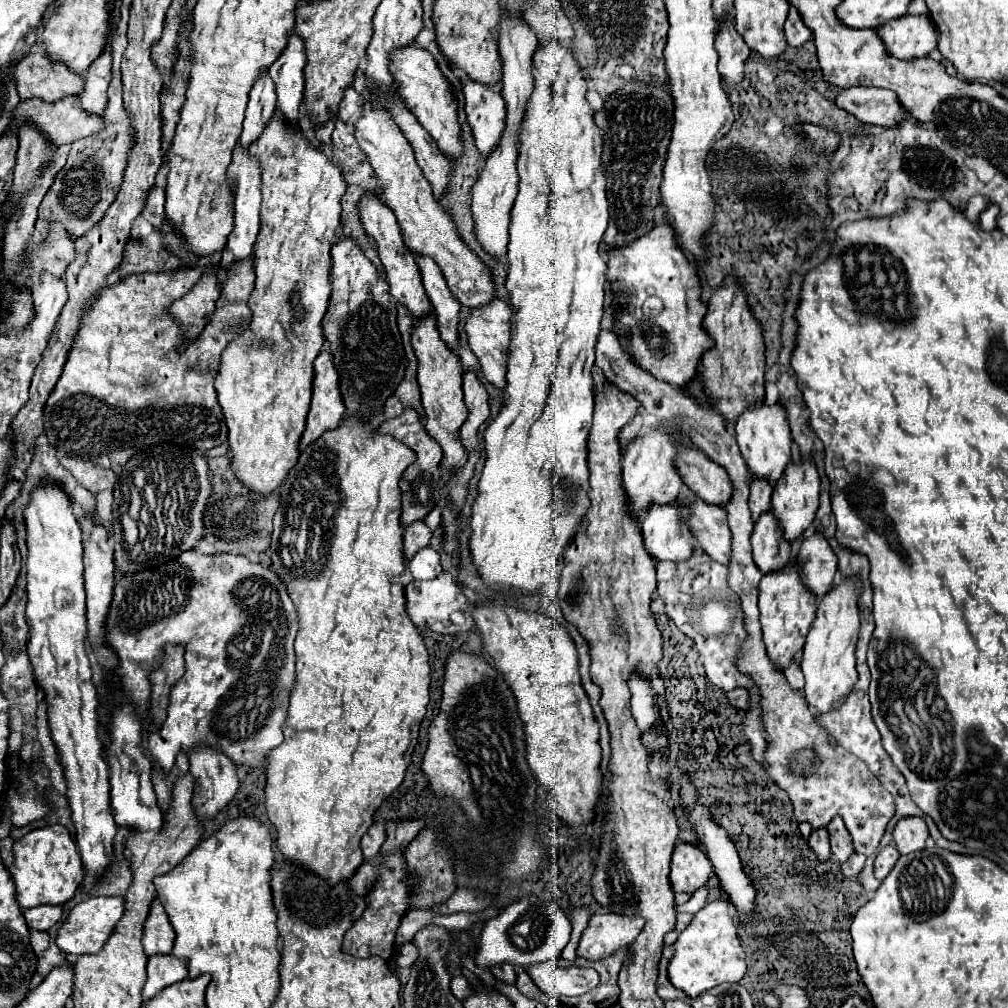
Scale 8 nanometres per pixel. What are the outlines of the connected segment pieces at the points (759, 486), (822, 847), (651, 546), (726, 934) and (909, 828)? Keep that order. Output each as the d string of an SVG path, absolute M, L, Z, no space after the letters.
M753 478L749 482L749 508L753 514L753 522L759 518L759 514L763 514L765 510L771 508L771 484L763 482L763 478Z
M827 828L811 830L811 836L809 836L809 846L817 852L819 862L827 860L827 858L831 856L831 848L829 848L829 832L827 832Z
M677 502L651 504L641 522L641 532L647 550L655 560L687 560L697 544L695 534L681 516L681 504Z
M725 900L709 902L701 908L691 924L679 934L677 942L673 944L673 958L669 962L669 978L673 986L685 990L689 998L707 992L709 988L723 984L723 982L739 982L747 970L745 954L737 936L737 928L729 914L729 904Z
M911 816L911 818L901 818L895 828L893 828L893 840L897 844L897 850L901 854L909 854L909 852L917 852L925 848L925 840L929 836L927 824L923 818L919 816Z

